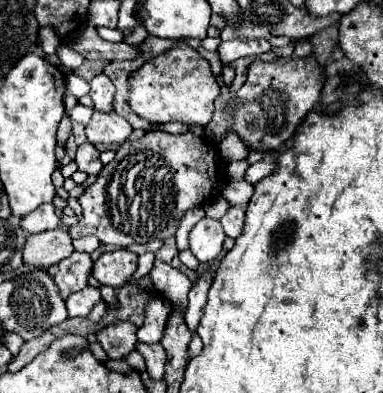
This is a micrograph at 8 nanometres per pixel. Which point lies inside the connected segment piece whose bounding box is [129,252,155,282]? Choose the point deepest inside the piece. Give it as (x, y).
(145, 260)

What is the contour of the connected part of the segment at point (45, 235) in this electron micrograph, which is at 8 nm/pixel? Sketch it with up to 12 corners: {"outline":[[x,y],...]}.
{"outline":[[57,228],[27,236],[23,260],[49,268],[71,252],[69,232]]}

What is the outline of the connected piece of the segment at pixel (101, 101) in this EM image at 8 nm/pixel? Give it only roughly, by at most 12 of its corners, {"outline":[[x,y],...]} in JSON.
{"outline":[[105,74],[91,80],[95,110],[113,110],[115,86]]}

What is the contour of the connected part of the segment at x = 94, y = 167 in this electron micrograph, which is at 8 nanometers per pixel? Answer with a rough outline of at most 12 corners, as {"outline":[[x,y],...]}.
{"outline":[[93,144],[77,148],[75,162],[81,172],[99,176],[103,164]]}

